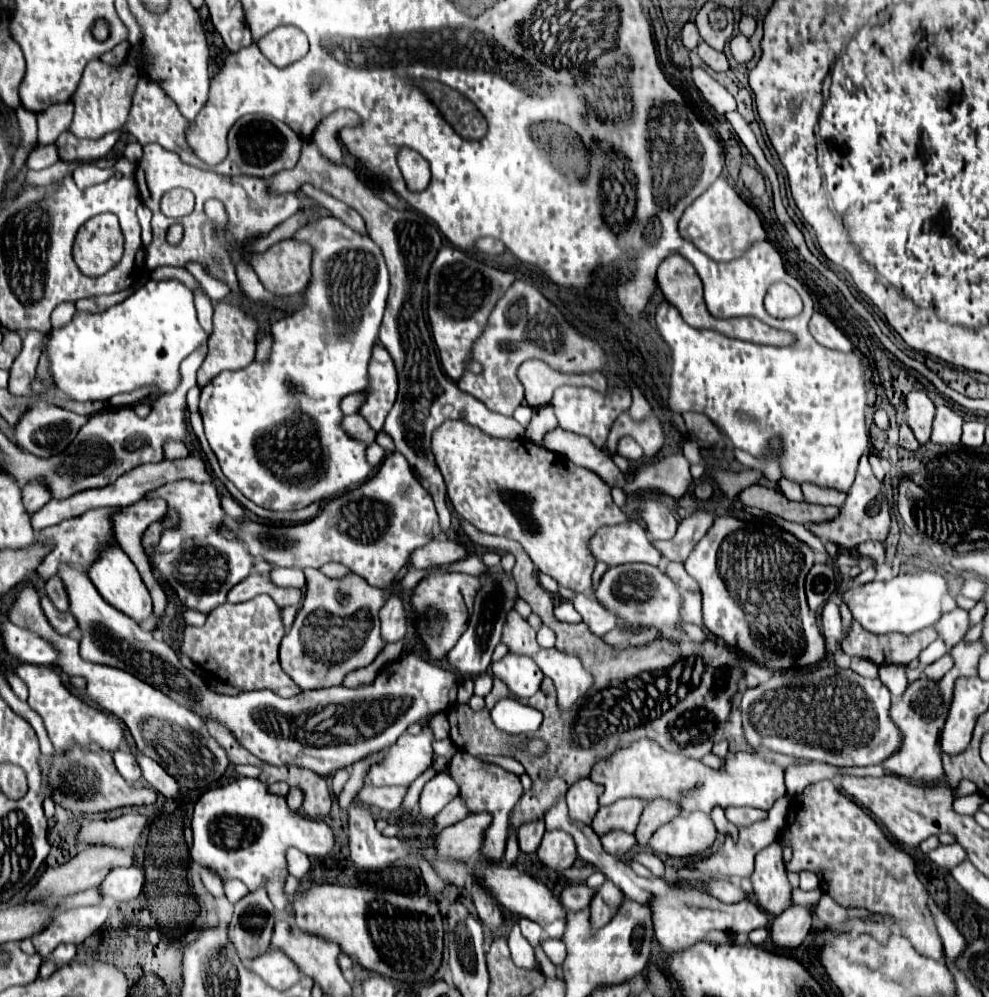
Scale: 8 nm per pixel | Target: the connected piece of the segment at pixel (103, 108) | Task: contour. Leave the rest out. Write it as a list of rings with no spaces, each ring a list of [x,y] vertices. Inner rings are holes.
[[[100,59],[90,61],[84,69],[82,83],[78,85],[74,93],[74,121],[72,121],[72,133],[76,137],[102,137],[106,133],[112,133],[120,129],[126,122],[130,110],[130,93],[134,91],[134,85],[138,83],[140,75],[130,63],[122,63],[118,67],[112,67]],[[126,79],[128,79],[128,95],[124,93],[126,89]]]

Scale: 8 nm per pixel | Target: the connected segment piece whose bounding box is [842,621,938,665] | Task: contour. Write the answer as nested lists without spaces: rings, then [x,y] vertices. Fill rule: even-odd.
[[[852,621],[846,639],[842,641],[842,651],[850,657],[860,655],[864,659],[870,659],[876,665],[908,665],[936,637],[938,633],[934,631],[934,627],[926,627],[912,635],[902,633],[876,635],[862,629],[858,621]]]

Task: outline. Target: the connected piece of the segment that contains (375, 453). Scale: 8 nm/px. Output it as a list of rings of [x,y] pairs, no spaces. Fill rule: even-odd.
[[[372,443],[370,447],[368,447],[368,461],[374,465],[374,467],[378,467],[380,463],[382,463],[382,459],[386,457],[386,449],[382,449],[378,443]]]

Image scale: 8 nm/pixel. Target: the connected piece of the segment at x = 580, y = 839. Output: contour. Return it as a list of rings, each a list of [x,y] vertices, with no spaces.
[[[560,797],[558,803],[554,807],[550,807],[544,815],[546,819],[546,829],[562,829],[566,833],[570,833],[576,841],[576,849],[578,855],[588,861],[590,865],[594,865],[598,871],[602,871],[610,881],[614,881],[626,897],[634,897],[634,901],[641,904],[650,903],[652,916],[654,917],[654,931],[656,931],[656,939],[658,943],[664,947],[666,953],[674,953],[674,949],[688,949],[690,945],[694,945],[694,941],[700,941],[704,935],[708,935],[710,931],[724,931],[724,933],[750,933],[758,927],[766,927],[770,923],[770,915],[754,901],[740,901],[740,903],[722,903],[716,897],[712,897],[706,891],[672,891],[670,887],[660,878],[657,877],[638,877],[628,863],[620,861],[618,857],[610,855],[604,851],[600,837],[594,833],[594,829],[586,823],[574,821],[568,815],[568,807],[566,807],[566,799]]]

